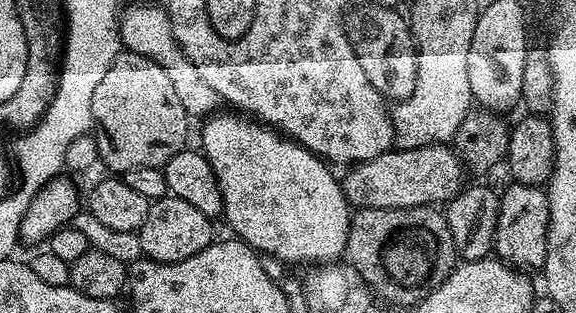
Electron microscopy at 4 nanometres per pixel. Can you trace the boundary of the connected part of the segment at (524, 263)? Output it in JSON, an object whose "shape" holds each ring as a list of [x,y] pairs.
{"shape":[[[511,184],[507,191],[502,191],[499,200],[493,247],[498,261],[505,262],[520,272],[542,271],[543,256],[547,253],[547,225],[549,225],[549,200],[546,189]]]}

